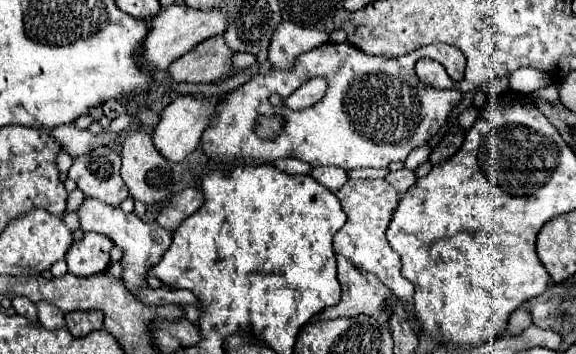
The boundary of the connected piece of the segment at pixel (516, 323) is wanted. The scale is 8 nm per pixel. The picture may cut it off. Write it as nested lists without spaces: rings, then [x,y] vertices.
[[[518,308],[512,316],[510,316],[510,322],[508,322],[508,334],[520,334],[522,330],[526,330],[528,326],[532,324],[532,316],[526,308]]]

